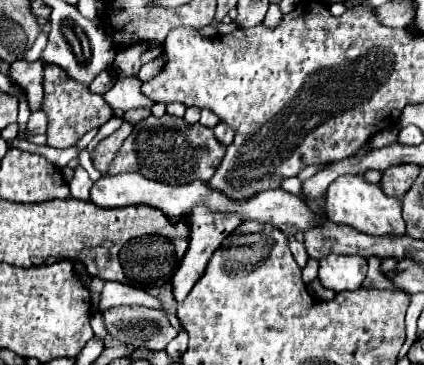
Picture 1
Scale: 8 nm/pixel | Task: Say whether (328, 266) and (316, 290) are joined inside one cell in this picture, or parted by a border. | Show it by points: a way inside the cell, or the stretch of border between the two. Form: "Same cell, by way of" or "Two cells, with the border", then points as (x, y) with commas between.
Two cells, with the border (318, 278), (318, 282), (321, 282), (321, 285), (323, 287), (336, 291), (337, 293)

